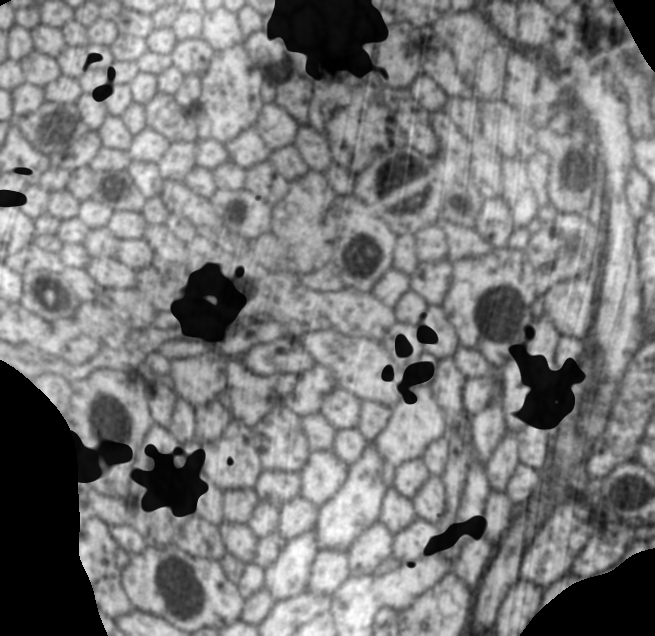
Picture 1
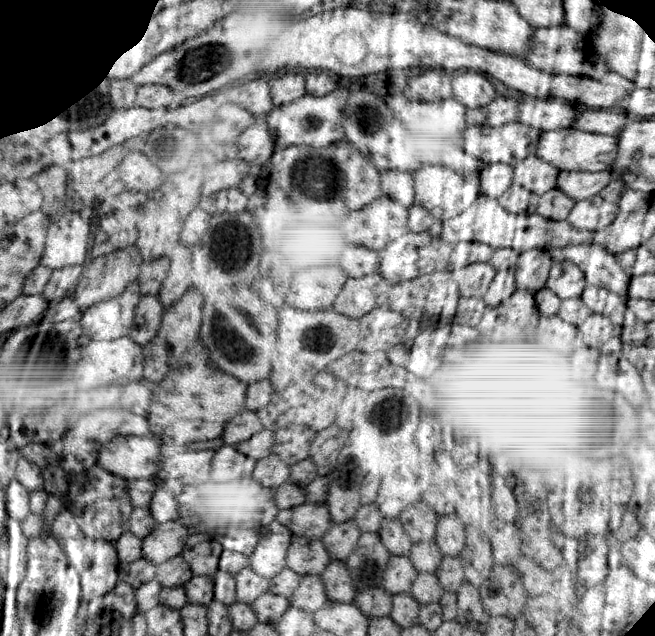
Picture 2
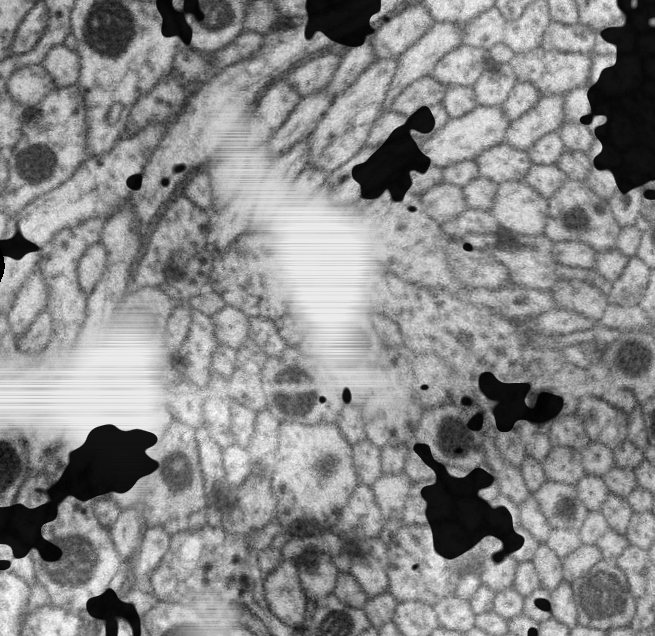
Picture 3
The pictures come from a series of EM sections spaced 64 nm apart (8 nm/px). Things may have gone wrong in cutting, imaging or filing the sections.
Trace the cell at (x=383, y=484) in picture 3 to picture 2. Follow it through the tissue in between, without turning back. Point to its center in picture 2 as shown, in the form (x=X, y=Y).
(x=229, y=467)

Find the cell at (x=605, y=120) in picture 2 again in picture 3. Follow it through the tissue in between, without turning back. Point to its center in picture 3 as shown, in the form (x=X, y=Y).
(x=396, y=34)

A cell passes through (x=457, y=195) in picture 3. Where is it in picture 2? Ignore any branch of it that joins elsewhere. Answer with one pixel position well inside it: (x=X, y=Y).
(x=473, y=280)

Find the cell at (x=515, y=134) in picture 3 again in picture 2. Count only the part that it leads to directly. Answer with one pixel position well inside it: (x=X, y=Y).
(x=652, y=286)

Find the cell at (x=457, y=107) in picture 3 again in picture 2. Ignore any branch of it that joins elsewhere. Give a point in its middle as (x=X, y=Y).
(x=553, y=204)

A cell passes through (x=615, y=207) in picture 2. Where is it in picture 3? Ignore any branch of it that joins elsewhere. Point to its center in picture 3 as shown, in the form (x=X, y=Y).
(x=490, y=89)

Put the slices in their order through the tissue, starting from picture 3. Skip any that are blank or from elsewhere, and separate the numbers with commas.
3, 1, 2

